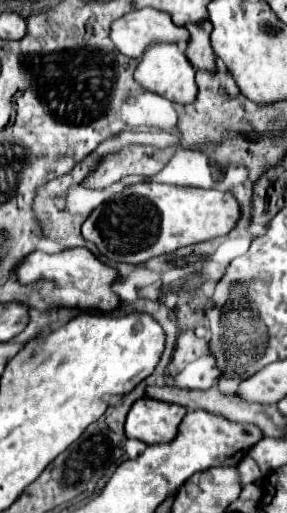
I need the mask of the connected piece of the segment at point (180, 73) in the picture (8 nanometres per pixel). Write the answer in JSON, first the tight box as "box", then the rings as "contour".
{"box":[135,43,197,103],"contour":[[[151,43],[145,51],[143,57],[137,59],[137,69],[135,69],[135,81],[153,93],[163,95],[165,99],[173,103],[193,103],[197,95],[197,85],[195,85],[195,67],[187,61],[183,49],[175,43]]]}

